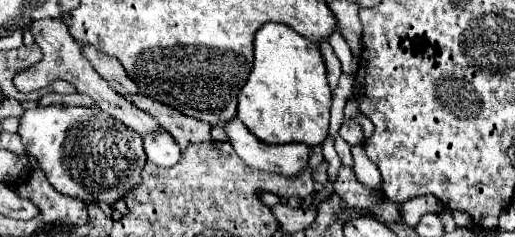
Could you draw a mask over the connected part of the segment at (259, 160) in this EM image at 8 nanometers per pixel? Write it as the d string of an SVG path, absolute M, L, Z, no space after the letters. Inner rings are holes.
M235 117L231 121L223 121L223 131L227 141L233 145L235 153L247 163L249 167L271 171L279 175L297 175L301 169L307 167L309 147L301 143L289 145L269 145L259 141L243 123Z

